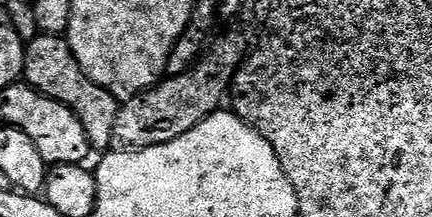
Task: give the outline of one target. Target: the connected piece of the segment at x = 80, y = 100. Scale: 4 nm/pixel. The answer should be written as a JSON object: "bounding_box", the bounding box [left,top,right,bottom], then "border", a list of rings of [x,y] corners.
{"bounding_box":[24,35,122,152],"border":[[[39,35],[27,48],[28,60],[24,66],[24,79],[27,86],[38,91],[48,99],[58,101],[69,107],[82,121],[82,129],[86,129],[86,137],[90,137],[93,148],[97,152],[104,151],[118,135],[122,104],[109,91],[102,89],[78,65],[72,48],[63,38],[55,35]]]}

